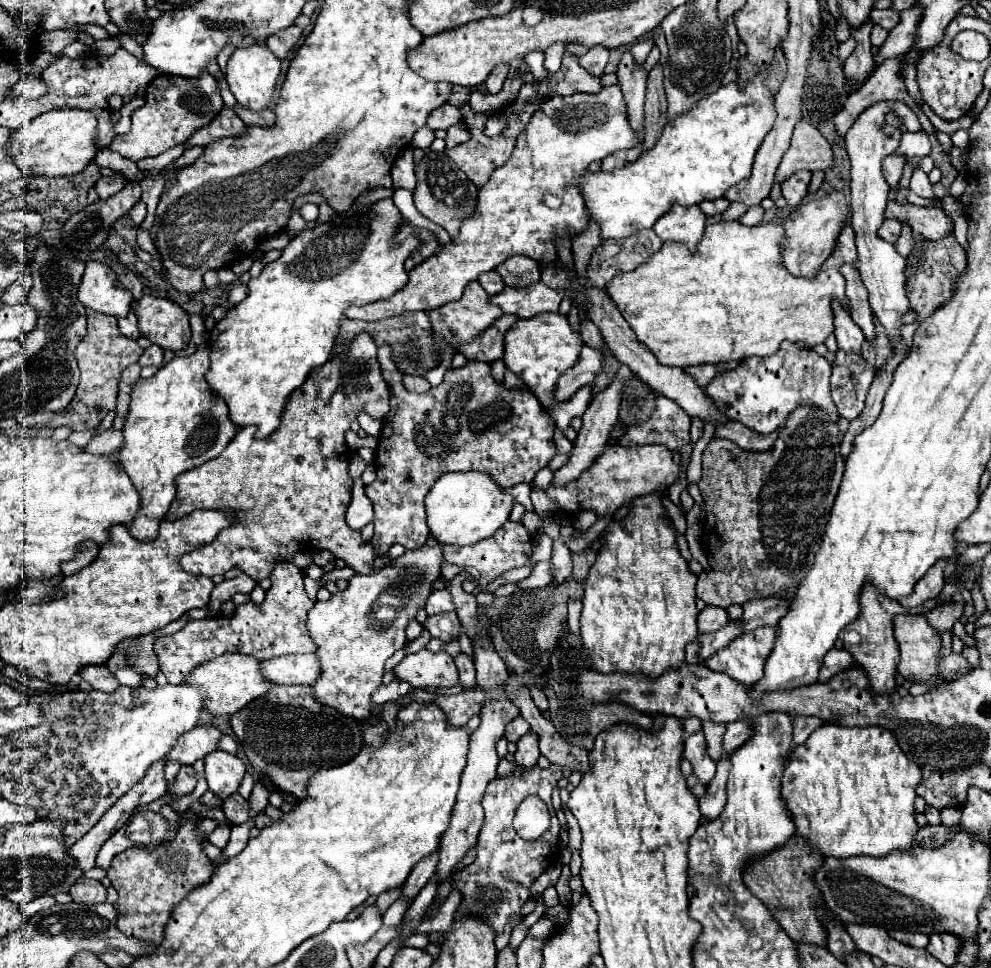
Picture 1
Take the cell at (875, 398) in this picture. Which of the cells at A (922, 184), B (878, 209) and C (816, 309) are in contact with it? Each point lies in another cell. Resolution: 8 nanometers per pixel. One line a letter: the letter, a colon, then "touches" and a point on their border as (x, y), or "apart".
A: apart
B: touches (899, 354)
C: apart

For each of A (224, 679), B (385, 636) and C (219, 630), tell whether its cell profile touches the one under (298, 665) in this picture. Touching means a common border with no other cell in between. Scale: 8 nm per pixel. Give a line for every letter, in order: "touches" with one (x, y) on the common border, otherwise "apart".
A: touches (265, 675)
B: touches (320, 669)
C: touches (287, 654)

